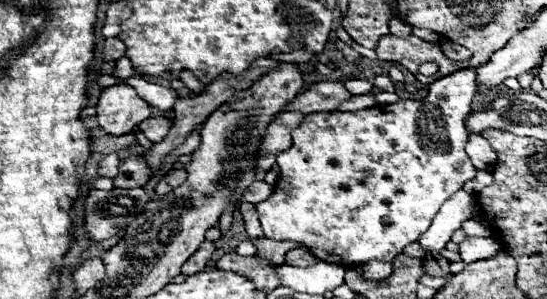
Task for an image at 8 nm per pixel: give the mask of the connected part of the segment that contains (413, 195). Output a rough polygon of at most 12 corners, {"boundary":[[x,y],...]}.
{"boundary":[[476,69],[310,113],[268,239],[392,261],[476,175]]}

